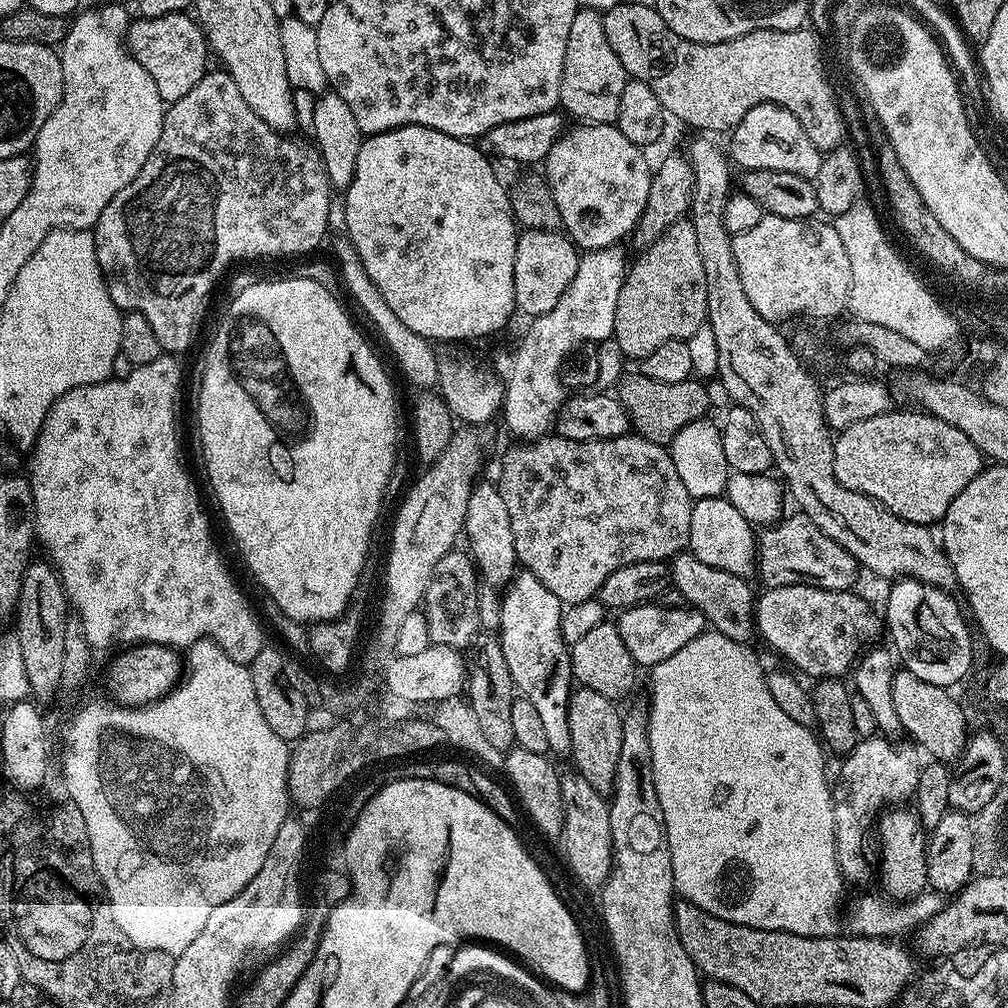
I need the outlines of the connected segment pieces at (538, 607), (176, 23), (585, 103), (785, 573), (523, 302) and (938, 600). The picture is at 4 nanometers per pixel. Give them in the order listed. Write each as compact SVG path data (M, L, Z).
M520 570L503 589L500 601L502 618L498 639L502 658L510 666L510 678L515 691L538 709L540 721L546 729L553 753L571 753L570 718L568 707L574 691L572 679L572 653L564 640L560 623L565 609L560 600L534 574Z
M187 11L162 14L158 18L140 16L133 19L128 25L126 43L130 55L146 74L150 74L150 78L154 78L154 86L158 86L158 94L162 94L165 102L190 94L210 68L208 39L204 37L203 28Z
M581 7L574 14L566 41L559 107L569 117L577 116L577 121L586 124L615 124L622 90L626 90L629 79L622 62L618 62L618 54L614 54L610 42L606 42L603 15L595 8Z
M785 515L779 522L765 527L758 536L758 576L765 589L805 584L818 586L827 592L847 592L855 589L856 559L834 538L830 538L821 528L814 526L809 516Z
M524 230L516 238L516 257L514 258L514 298L517 309L525 312L528 318L544 316L562 294L566 286L574 282L581 253L563 231Z
M901 578L889 588L892 589L888 592L884 612L882 608L882 616L886 621L887 635L888 632L892 635L891 647L899 663L907 671L918 674L922 682L951 689L952 684L967 674L972 664L972 636L968 633L969 621L966 616L964 621L960 613L961 601L956 601L951 591L911 578Z

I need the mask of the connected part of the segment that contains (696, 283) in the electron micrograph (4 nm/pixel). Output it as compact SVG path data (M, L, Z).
M685 218L678 222L674 222L674 226L670 226L670 230L666 230L666 234L662 234L662 238L658 238L658 242L654 242L648 248L643 249L637 256L640 257L638 257L637 260L633 259L631 261L628 274L622 282L622 290L618 294L618 310L614 314L614 330L612 331L612 335L618 342L618 346L622 350L624 357L629 361L633 360L633 362L639 362L643 360L645 356L654 354L654 350L658 350L658 346L662 346L671 340L682 340L687 342L694 332L706 323L708 318L706 274L702 270L702 257L698 255L698 237L694 235L694 226L692 225L691 219Z

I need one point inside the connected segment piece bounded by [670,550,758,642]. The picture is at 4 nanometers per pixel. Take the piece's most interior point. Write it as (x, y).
(726, 601)

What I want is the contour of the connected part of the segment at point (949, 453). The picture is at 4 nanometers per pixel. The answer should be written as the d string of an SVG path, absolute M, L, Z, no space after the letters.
M889 410L878 414L874 418L866 418L865 420L854 422L849 428L843 429L835 437L832 446L834 478L838 478L838 482L842 482L842 486L846 486L858 494L869 496L870 499L876 500L886 510L898 514L898 518L906 518L906 522L932 526L935 525L935 520L936 523L943 521L946 510L950 510L950 502L954 502L954 498L958 498L958 494L962 494L962 490L966 490L966 486L970 486L970 482L974 482L974 478L986 466L986 457L984 453L978 450L978 446L974 446L974 442L970 442L970 438L966 438L966 434L962 434L962 430L958 430L954 426L950 426L946 422L942 422L938 418L928 415L927 412L923 410L904 410L908 412L896 411Z

